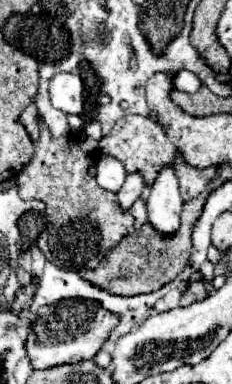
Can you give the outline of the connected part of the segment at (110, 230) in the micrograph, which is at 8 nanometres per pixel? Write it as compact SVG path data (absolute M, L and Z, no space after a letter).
M46 127L40 129L40 137L34 143L34 155L16 177L20 197L46 203L50 221L48 243L54 265L62 269L94 269L104 259L106 251L128 233L128 227L134 225L134 217L130 211L120 209L114 193L100 189L96 183L94 155L84 155L78 145L72 147L72 135L54 139Z

